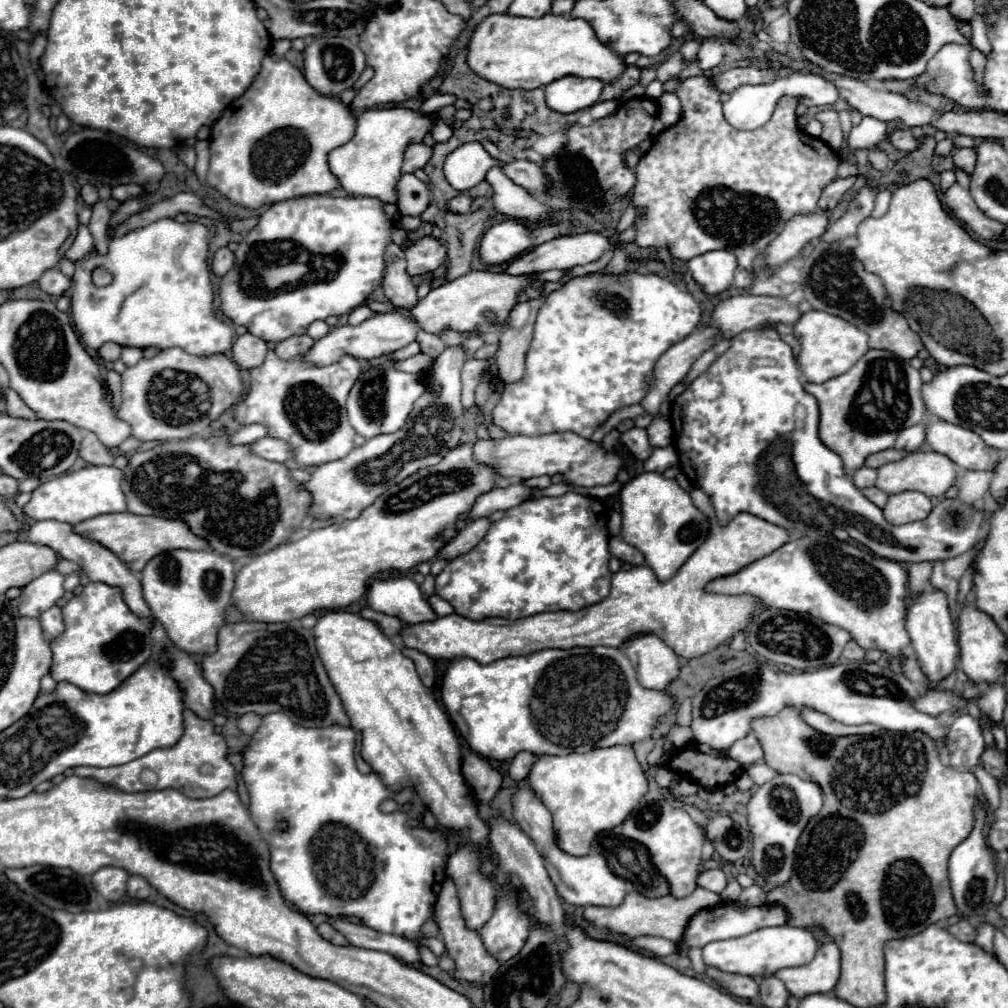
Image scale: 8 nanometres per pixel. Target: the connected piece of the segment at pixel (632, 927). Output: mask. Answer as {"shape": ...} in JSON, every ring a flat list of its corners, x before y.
{"shape":[[695,888,695,892,689,894,687,898,675,898,671,894,663,896,663,898,647,898,639,892,629,892,619,906,587,906,583,916,585,916,585,920,593,922,595,926,605,926,613,932,621,932,631,938,659,936,659,938,667,938,671,942,679,942,689,918,697,910,711,908,715,904,719,904,719,894,709,892,705,888]]}

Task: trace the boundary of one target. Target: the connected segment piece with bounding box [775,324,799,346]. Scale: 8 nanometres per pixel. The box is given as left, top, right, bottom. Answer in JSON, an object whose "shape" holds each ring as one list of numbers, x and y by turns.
{"shape":[[775,324,775,330,779,332,779,336,781,336,787,344,799,346,797,340,795,340,795,336,793,336,793,326,791,326,791,324]]}

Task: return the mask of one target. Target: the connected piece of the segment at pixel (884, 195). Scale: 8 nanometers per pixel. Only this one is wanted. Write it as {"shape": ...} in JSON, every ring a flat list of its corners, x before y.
{"shape":[[877,188,873,216,883,216,887,212,887,208,889,208,889,200,891,200,891,192,887,188]]}

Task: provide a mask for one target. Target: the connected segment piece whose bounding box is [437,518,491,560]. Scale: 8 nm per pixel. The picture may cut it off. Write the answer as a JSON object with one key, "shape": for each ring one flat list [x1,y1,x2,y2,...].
{"shape":[[477,518,477,520,473,520,471,524,467,524,465,528,461,528,459,534,457,534,449,544,445,544,445,546,441,548,441,552,437,554,437,558,439,558,439,560,455,560,457,556,471,552,471,550,479,544,479,540,483,540,489,524,491,524,491,522,489,522,487,518]]}

